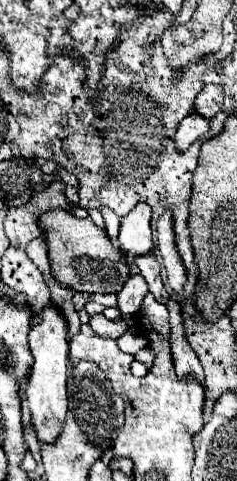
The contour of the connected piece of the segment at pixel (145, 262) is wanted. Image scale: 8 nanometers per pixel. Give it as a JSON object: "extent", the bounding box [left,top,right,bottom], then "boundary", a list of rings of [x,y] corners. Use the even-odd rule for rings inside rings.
{"extent":[134,251,178,307],"boundary":[[[152,251],[146,253],[146,255],[136,255],[136,257],[134,257],[134,263],[138,265],[142,277],[146,279],[146,283],[148,283],[148,287],[150,287],[150,293],[154,295],[154,299],[156,299],[158,303],[162,303],[162,305],[166,305],[166,307],[178,305],[178,303],[166,293],[166,289],[164,289],[164,283],[162,283],[162,279],[160,279],[160,265],[158,265],[158,261],[156,261],[156,257],[154,257]]]}

